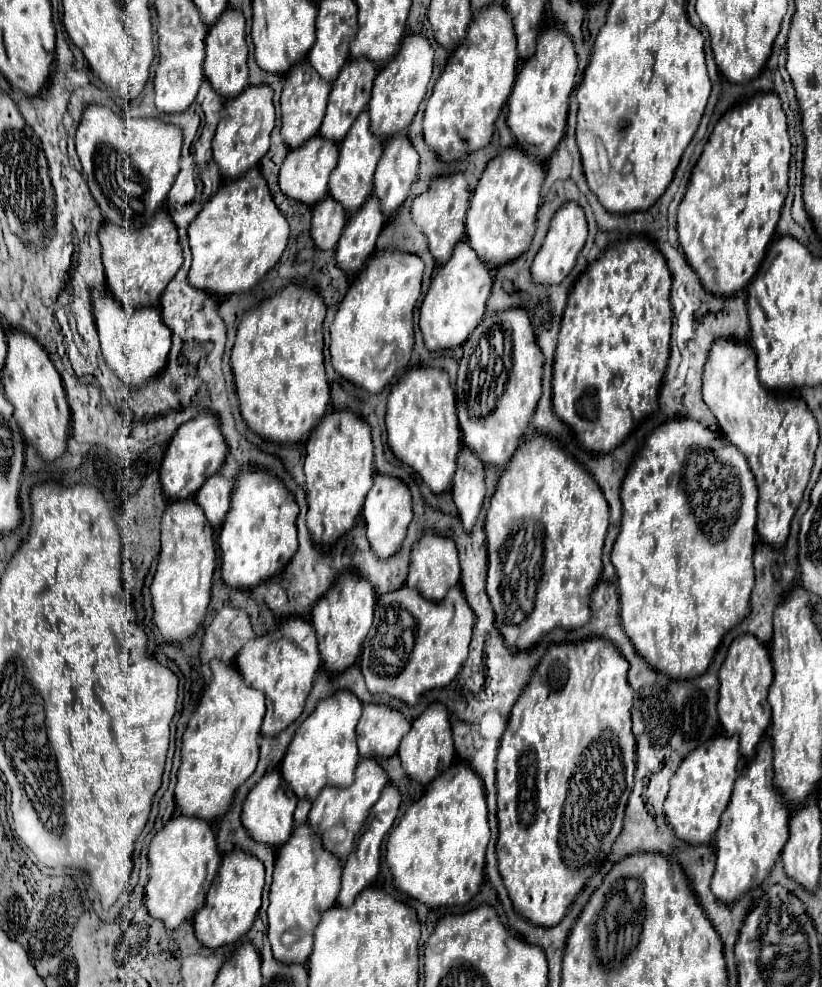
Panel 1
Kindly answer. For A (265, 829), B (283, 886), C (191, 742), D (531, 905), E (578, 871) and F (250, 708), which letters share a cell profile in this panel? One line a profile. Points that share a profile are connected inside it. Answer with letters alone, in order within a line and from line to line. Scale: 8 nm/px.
A
B
C F
D E

